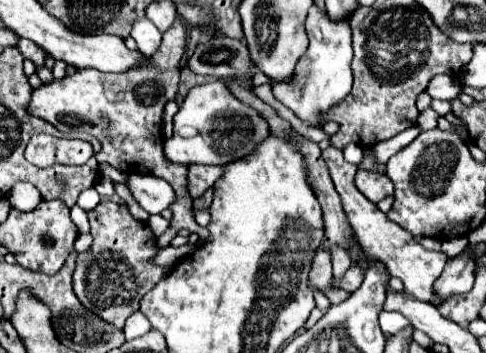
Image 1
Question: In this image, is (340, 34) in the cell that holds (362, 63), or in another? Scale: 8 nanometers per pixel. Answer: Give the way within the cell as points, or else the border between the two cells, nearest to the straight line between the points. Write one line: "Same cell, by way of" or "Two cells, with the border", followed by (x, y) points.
Two cells, with the border (324, 123), (325, 114), (345, 100), (354, 84), (354, 76), (352, 75), (354, 52), (349, 20)

